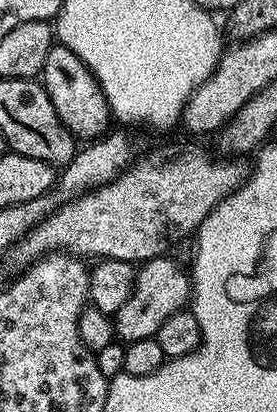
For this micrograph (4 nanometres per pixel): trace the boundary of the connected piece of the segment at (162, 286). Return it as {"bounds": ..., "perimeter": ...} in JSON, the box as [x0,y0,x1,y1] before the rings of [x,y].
{"bounds":[113,258,192,344],"perimeter":[[[170,258],[148,259],[136,270],[134,286],[127,300],[113,316],[113,331],[124,344],[154,339],[165,317],[184,310],[191,298],[192,280],[173,271]]]}

